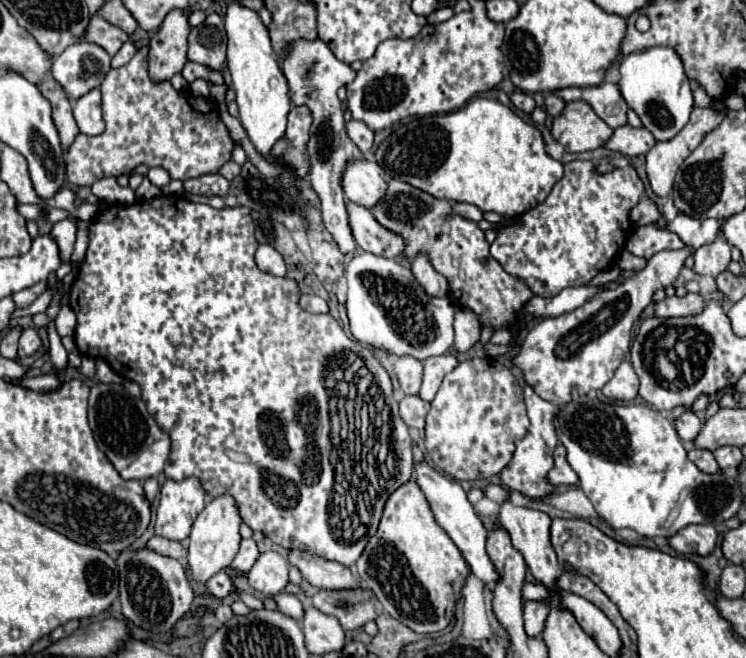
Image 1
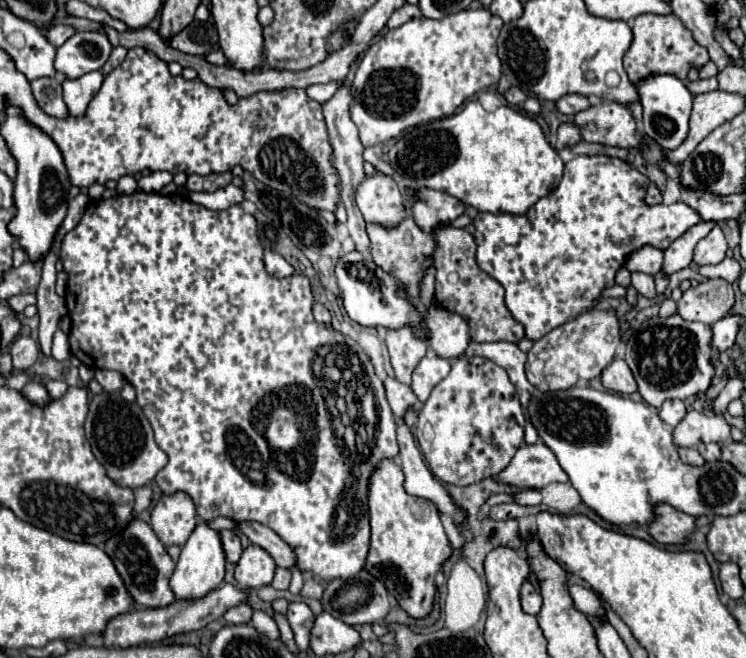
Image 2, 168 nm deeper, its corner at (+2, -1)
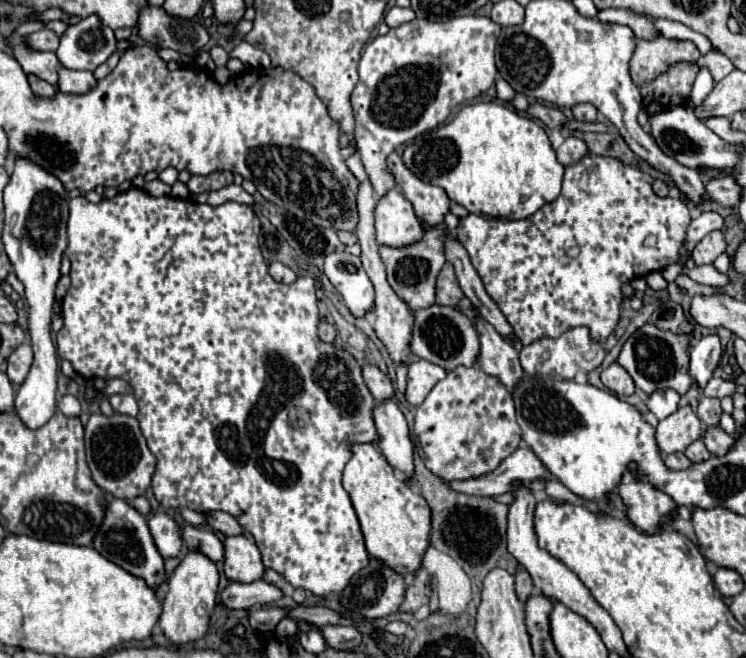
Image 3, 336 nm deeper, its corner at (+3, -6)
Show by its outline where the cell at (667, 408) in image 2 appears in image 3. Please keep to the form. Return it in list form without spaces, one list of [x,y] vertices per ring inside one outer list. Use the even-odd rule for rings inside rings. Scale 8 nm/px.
[[[655,390],[655,394],[647,396],[645,404],[659,420],[663,420],[677,410],[679,394],[675,394],[675,390]]]

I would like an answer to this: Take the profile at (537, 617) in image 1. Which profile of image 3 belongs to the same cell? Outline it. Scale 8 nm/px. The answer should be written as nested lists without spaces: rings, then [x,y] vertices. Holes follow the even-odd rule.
[[[517,566],[517,574],[515,574],[515,590],[521,602],[525,602],[529,598],[529,594],[533,592],[533,582],[531,576],[527,574],[527,570],[523,566]]]

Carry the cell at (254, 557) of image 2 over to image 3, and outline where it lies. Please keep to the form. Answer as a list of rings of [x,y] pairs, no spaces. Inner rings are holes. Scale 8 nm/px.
[[[245,534],[227,536],[223,540],[223,550],[225,550],[223,572],[229,580],[235,580],[235,582],[261,580],[265,568],[261,562],[259,548],[249,536]]]

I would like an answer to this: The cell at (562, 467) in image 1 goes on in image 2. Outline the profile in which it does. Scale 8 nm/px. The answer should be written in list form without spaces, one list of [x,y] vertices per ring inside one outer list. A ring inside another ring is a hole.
[[[542,441],[536,445],[522,445],[498,477],[500,481],[520,489],[544,489],[550,483],[568,481],[556,455]]]

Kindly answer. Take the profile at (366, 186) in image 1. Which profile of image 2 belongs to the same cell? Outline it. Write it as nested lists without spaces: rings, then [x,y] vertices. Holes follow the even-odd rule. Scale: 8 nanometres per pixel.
[[[380,171],[366,175],[366,179],[358,185],[356,205],[368,223],[394,227],[406,217],[404,195],[396,181]]]

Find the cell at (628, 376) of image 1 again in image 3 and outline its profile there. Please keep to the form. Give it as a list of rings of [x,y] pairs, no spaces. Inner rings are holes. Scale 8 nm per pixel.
[[[617,362],[611,364],[609,368],[605,368],[601,372],[601,382],[613,390],[615,394],[619,396],[629,396],[635,392],[635,384],[633,384],[633,378],[627,374],[625,368],[621,368]]]

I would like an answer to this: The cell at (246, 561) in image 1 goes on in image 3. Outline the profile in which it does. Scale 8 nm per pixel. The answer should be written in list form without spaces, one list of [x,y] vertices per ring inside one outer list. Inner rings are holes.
[[[183,526],[181,538],[189,550],[199,550],[213,562],[223,560],[223,542],[215,536],[215,532],[207,526],[195,528],[195,526]]]

